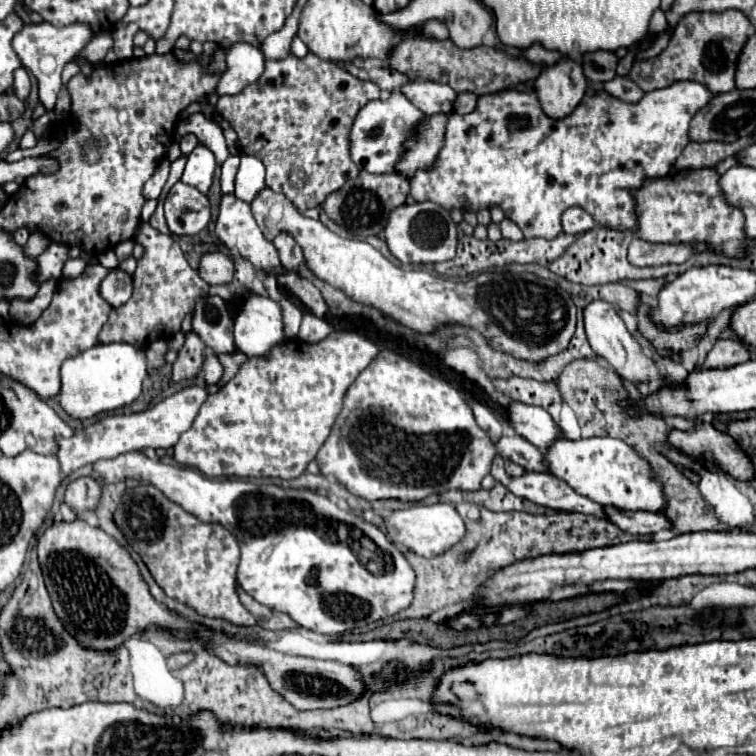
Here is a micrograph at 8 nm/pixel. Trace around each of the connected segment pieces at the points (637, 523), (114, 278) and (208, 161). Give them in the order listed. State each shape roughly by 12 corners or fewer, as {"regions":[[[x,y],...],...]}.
{"regions":[[[605,507],[609,521],[627,533],[655,535],[673,523],[661,513]],[[121,269],[101,283],[101,295],[111,307],[131,297],[131,275]],[[199,143],[187,157],[181,181],[207,193],[215,167]]]}

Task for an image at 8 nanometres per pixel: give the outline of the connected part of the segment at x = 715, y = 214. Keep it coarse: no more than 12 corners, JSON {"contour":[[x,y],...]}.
{"contour":[[709,167],[645,181],[637,237],[741,253]]}

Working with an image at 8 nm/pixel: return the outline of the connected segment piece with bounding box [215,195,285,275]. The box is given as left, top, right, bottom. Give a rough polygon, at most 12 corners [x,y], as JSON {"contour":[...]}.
{"contour":[[223,195],[217,239],[257,271],[281,275],[277,249],[251,207]]}

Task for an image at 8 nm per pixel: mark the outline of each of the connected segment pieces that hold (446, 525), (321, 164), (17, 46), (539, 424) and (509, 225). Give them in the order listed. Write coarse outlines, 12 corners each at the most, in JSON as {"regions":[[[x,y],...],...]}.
{"regions":[[[413,503],[385,523],[391,541],[437,557],[465,537],[449,503]],[[267,61],[215,113],[265,185],[319,207],[359,169],[349,131],[373,81]],[[23,23],[13,37],[21,63],[55,109],[65,63],[95,37],[89,25]],[[511,403],[511,427],[547,451],[561,439],[541,407]],[[503,219],[499,229],[505,239],[521,241],[521,229],[513,221]]]}

